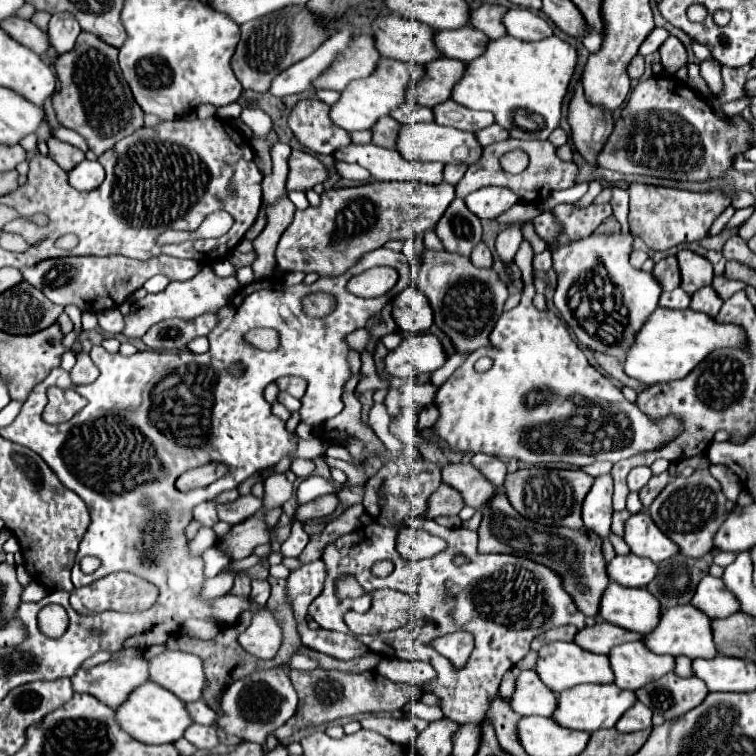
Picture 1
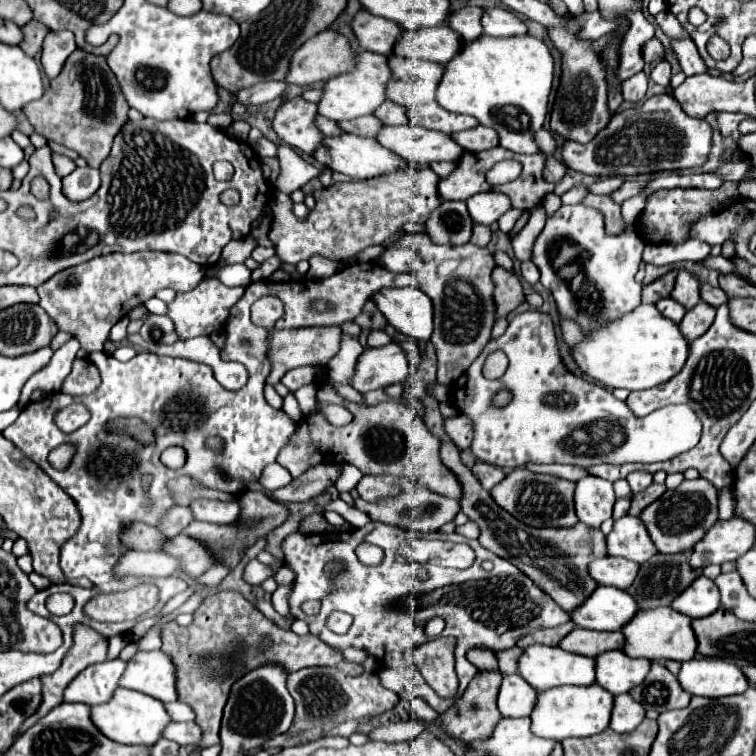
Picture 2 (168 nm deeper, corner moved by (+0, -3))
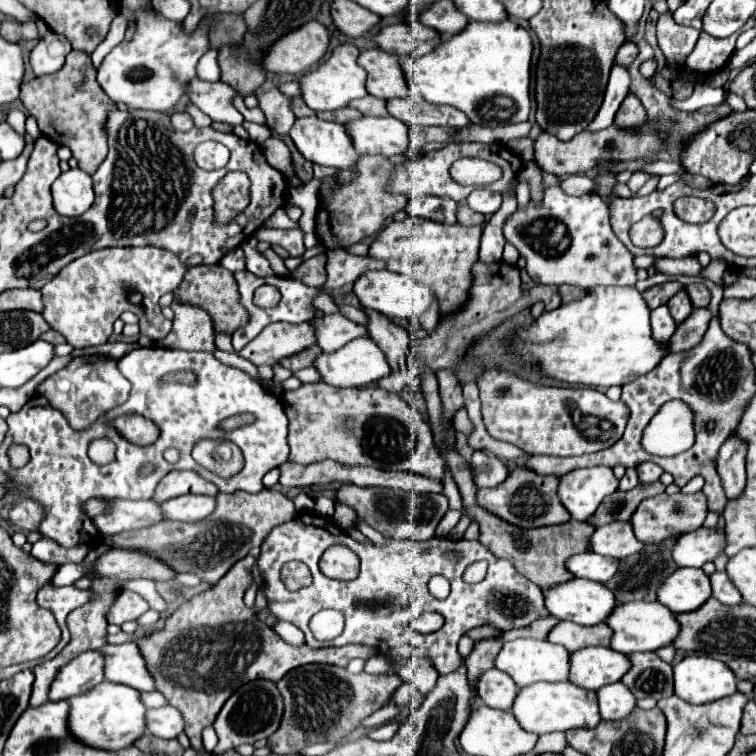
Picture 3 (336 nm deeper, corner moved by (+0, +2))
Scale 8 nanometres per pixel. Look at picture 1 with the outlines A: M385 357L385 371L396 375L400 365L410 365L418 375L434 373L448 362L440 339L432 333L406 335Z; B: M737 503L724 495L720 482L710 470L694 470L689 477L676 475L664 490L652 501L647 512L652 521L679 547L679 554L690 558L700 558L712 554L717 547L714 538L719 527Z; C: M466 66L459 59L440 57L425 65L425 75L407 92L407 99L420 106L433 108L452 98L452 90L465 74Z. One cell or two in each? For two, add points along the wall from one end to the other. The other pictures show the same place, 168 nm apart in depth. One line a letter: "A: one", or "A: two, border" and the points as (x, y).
A: one
B: one
C: one

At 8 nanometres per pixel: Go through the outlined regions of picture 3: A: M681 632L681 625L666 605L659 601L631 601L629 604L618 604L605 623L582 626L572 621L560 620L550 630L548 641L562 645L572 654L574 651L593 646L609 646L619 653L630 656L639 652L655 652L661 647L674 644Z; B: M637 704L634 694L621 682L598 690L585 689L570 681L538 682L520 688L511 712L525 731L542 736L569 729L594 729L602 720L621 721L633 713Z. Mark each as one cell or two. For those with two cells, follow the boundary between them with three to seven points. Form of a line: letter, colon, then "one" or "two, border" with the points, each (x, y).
A: two, border (605, 622), (612, 631), (609, 645)
B: two, border (597, 690), (597, 705), (603, 719)

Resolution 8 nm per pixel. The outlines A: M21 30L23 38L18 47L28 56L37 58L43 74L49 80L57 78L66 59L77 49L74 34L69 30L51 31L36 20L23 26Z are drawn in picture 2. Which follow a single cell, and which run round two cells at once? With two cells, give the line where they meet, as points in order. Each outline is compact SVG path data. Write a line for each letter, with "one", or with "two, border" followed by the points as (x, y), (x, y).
A: two, border (51, 31), (43, 38), (37, 58)

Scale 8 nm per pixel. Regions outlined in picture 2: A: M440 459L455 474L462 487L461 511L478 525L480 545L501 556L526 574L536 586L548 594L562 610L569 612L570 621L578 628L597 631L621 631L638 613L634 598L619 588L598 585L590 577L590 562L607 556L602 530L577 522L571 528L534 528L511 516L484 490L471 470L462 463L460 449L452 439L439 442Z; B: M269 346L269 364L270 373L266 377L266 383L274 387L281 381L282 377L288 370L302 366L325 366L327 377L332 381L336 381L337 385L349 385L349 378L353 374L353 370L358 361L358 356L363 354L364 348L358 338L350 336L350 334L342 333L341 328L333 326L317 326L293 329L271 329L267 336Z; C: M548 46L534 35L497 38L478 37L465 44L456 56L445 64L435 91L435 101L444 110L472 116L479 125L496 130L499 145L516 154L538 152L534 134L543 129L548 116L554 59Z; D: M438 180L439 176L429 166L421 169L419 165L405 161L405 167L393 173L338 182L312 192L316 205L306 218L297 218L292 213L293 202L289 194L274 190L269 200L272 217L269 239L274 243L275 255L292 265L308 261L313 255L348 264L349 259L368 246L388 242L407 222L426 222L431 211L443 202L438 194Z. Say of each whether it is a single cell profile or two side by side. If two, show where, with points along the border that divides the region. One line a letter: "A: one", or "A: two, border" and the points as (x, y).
A: two, border (599, 585), (585, 599), (569, 612)
B: two, border (342, 333), (337, 351), (325, 365)
C: one
D: one

